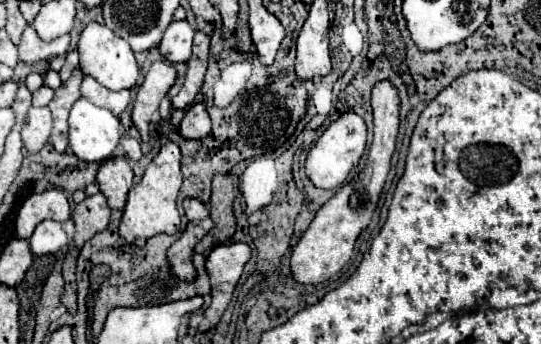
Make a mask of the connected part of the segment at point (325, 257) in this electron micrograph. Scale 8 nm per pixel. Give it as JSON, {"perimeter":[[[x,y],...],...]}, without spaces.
{"perimeter":[[[382,79],[372,87],[372,109],[374,109],[374,141],[370,145],[370,153],[366,165],[358,177],[346,183],[314,217],[308,231],[302,235],[294,253],[290,257],[294,279],[300,283],[322,283],[336,275],[352,257],[354,243],[358,235],[368,227],[372,213],[378,205],[380,193],[384,189],[392,153],[396,149],[396,137],[400,129],[400,97],[398,89],[390,79]]]}

